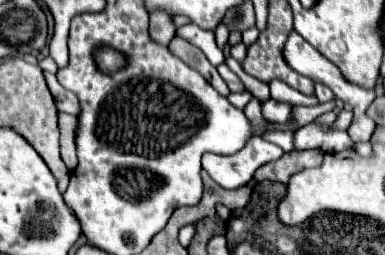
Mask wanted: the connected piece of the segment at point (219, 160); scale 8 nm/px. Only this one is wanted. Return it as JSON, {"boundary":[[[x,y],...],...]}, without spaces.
{"boundary":[[[253,137],[241,151],[233,155],[203,155],[203,169],[225,189],[237,189],[247,185],[253,179],[253,173],[283,155],[283,149],[261,139]]]}

